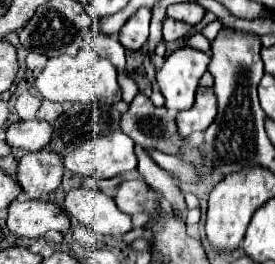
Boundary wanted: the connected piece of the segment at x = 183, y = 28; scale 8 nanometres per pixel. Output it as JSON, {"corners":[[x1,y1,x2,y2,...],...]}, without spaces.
{"corners":[[166,16,164,22,162,22,162,36,164,36,166,42,176,40,176,38,184,38,184,36,190,34,190,30,192,30,190,24,186,24,186,22,178,22,178,20,170,18,170,16]]}

